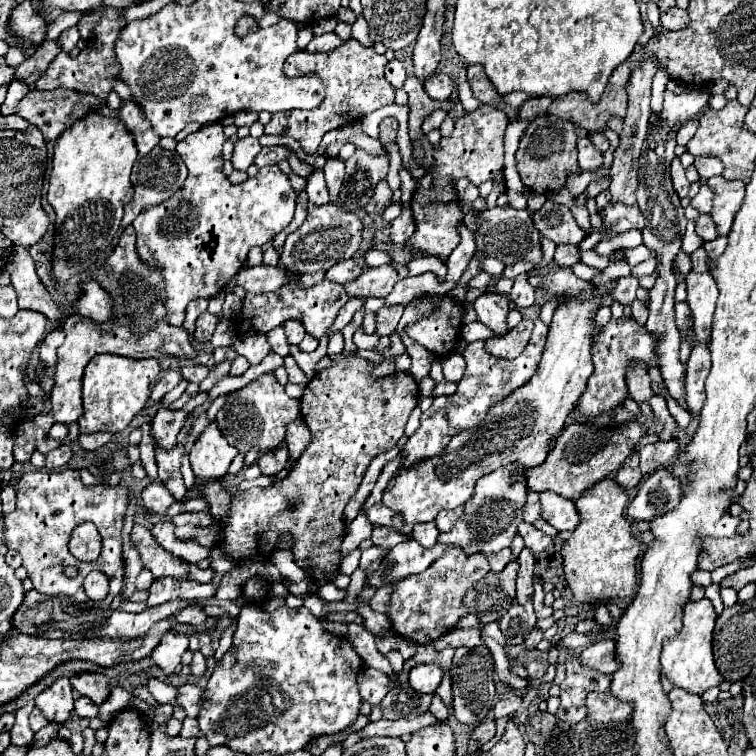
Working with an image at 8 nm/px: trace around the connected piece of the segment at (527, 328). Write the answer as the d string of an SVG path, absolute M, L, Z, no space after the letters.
M523 319L504 337L493 337L485 340L485 349L496 357L515 359L524 351L524 347L528 345L532 329L534 329L534 322Z

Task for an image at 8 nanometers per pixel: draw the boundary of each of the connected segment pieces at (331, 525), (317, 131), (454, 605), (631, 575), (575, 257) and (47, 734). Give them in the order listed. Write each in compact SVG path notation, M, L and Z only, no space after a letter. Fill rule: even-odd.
M350 357L344 361L334 361L330 367L312 377L302 395L302 419L312 433L310 445L304 449L296 465L290 469L290 475L278 481L274 487L260 489L250 487L246 491L236 491L228 519L222 521L222 541L220 549L224 555L234 559L236 563L246 563L252 559L270 557L276 551L276 541L282 533L290 531L294 537L292 553L298 567L308 567L312 575L318 579L320 575L332 573L340 561L340 543L346 533L346 523L342 519L344 507L358 491L358 485L370 465L370 461L388 449L392 449L398 439L404 435L404 425L418 405L418 383L408 371L396 371L396 375L372 377L372 369L376 365L362 357ZM286 499L296 501L296 509L288 509Z
M356 39L344 41L340 47L328 51L328 53L308 53L308 51L296 51L288 57L284 65L284 73L288 75L304 75L304 73L316 73L326 83L326 97L316 109L310 111L284 111L274 113L270 123L264 127L264 133L272 135L286 135L294 137L306 153L316 153L322 137L338 129L350 121L356 121L378 107L392 105L394 103L394 89L384 77L384 67L388 59L374 49L362 47Z
M448 545L442 557L438 557L424 573L408 575L394 585L386 611L392 629L400 637L418 645L428 645L440 639L444 633L452 631L464 615L468 615L464 609L464 593L468 593L468 589L486 577L488 571L490 565L482 553L466 555L460 547Z
M606 477L584 491L574 505L580 523L560 551L564 577L574 597L590 605L630 597L638 585L636 563L640 557L640 543L634 539L632 525L624 517L628 505L626 491L612 477Z
M556 245L554 261L556 261L560 267L572 267L574 263L580 261L578 247L576 247L576 245Z
M48 723L48 725L42 727L38 733L34 733L34 739L32 739L30 747L44 747L44 745L48 745L52 739L56 739L56 737L58 737L58 727Z

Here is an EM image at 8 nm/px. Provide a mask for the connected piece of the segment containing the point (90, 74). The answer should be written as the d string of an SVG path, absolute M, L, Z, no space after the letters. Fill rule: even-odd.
M108 7L100 19L100 23L96 25L92 39L88 41L88 45L78 53L78 57L70 57L68 53L60 53L52 65L48 67L48 71L36 81L36 87L42 91L52 91L52 89L76 89L78 93L92 93L98 99L106 101L108 93L114 91L114 81L120 75L120 65L116 65L116 51L114 51L114 43L118 37L118 31L124 29L126 19L124 19L124 9L122 7Z

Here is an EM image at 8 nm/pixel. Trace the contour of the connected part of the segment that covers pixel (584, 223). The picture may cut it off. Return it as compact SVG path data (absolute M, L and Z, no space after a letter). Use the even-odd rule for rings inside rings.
M572 205L570 211L572 211L574 219L580 223L580 227L584 227L586 233L590 233L590 231L592 231L592 225L590 225L590 221L588 221L588 215L590 215L590 213L588 213L586 205Z

